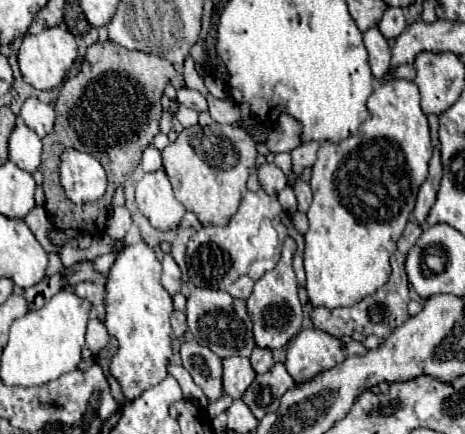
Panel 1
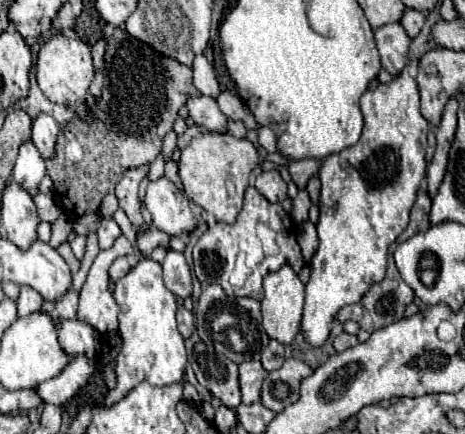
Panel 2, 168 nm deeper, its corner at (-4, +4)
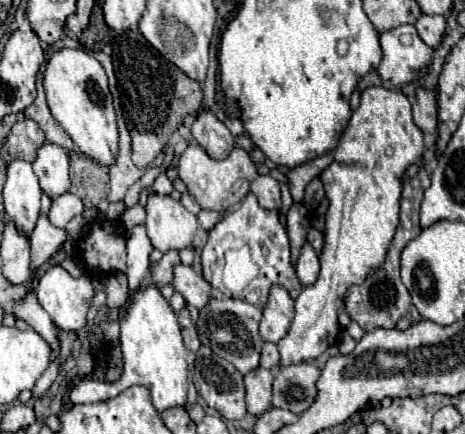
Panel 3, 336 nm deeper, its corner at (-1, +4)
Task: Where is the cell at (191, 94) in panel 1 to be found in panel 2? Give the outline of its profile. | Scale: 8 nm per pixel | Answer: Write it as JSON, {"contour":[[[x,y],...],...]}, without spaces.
{"contour":[[[200,95],[200,97],[190,97],[186,103],[190,117],[194,119],[196,125],[206,127],[208,131],[226,131],[226,117],[222,115],[222,111],[218,109],[216,99],[208,97],[208,95]]]}

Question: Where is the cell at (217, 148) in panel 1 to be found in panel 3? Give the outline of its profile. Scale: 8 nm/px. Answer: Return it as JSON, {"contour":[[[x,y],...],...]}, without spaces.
{"contour":[[[189,145],[179,159],[179,179],[189,187],[191,195],[203,209],[225,213],[247,197],[251,181],[257,179],[257,167],[251,161],[251,155],[239,147],[235,147],[227,159],[215,161],[199,145]]]}

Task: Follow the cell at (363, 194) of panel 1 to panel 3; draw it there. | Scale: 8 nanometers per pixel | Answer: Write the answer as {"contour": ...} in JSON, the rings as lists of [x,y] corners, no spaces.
{"contour":[[[369,87],[369,89],[365,89],[365,91],[361,93],[361,103],[359,103],[357,111],[351,115],[347,129],[343,131],[337,147],[333,149],[333,163],[321,173],[321,181],[323,181],[323,185],[325,185],[325,195],[327,195],[327,199],[329,199],[329,211],[327,211],[327,217],[325,217],[325,247],[323,247],[323,253],[321,253],[321,257],[319,257],[319,259],[321,259],[321,273],[319,273],[317,283],[315,283],[315,285],[309,285],[309,287],[303,287],[301,295],[295,299],[295,319],[293,319],[293,323],[291,323],[291,329],[289,329],[287,337],[277,343],[279,355],[281,355],[279,367],[289,367],[289,365],[293,365],[293,363],[301,363],[301,361],[315,359],[315,357],[323,355],[329,345],[335,345],[335,343],[339,341],[341,325],[339,325],[339,321],[337,321],[337,311],[343,307],[343,297],[345,297],[345,293],[347,293],[347,289],[349,289],[351,285],[363,283],[363,279],[365,279],[371,271],[375,271],[375,269],[379,269],[379,267],[383,265],[387,247],[389,247],[389,243],[391,243],[391,239],[393,239],[393,235],[395,235],[395,229],[397,229],[397,225],[399,225],[399,195],[401,195],[401,187],[403,187],[403,181],[401,181],[403,171],[405,171],[409,165],[413,165],[413,163],[423,155],[423,151],[425,151],[423,133],[421,133],[421,129],[413,123],[409,99],[407,99],[399,89],[385,89],[385,87]]]}

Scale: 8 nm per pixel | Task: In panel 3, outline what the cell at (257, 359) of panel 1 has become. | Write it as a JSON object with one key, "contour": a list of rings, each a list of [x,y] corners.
{"contour":[[[263,343],[261,349],[261,367],[263,369],[275,369],[279,363],[279,351],[275,343]]]}

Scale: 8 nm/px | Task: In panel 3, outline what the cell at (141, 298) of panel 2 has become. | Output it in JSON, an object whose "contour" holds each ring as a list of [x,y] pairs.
{"contour":[[[149,287],[133,293],[133,303],[127,309],[125,319],[121,321],[121,351],[125,361],[121,379],[97,387],[89,387],[91,383],[85,383],[85,379],[81,379],[69,393],[71,403],[107,401],[131,385],[143,385],[151,391],[151,401],[157,411],[165,411],[171,407],[187,407],[187,391],[189,391],[187,385],[189,369],[185,359],[187,349],[183,347],[177,317],[159,289]]]}

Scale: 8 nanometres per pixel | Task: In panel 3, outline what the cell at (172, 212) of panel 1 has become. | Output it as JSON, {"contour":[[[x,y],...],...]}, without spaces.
{"contour":[[[155,195],[147,201],[147,235],[151,245],[161,253],[169,249],[185,249],[191,245],[199,223],[179,201],[169,195]]]}

